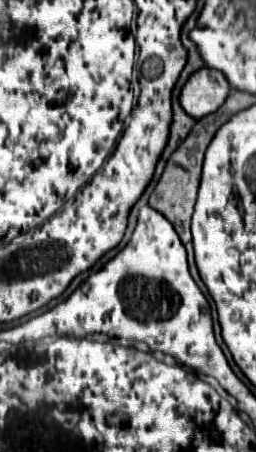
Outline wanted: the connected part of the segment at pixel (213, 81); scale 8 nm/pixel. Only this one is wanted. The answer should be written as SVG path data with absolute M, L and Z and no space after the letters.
M204 66L202 70L194 72L182 88L180 104L188 114L192 114L192 118L198 120L216 112L224 104L228 92L230 84L226 76L216 68Z

